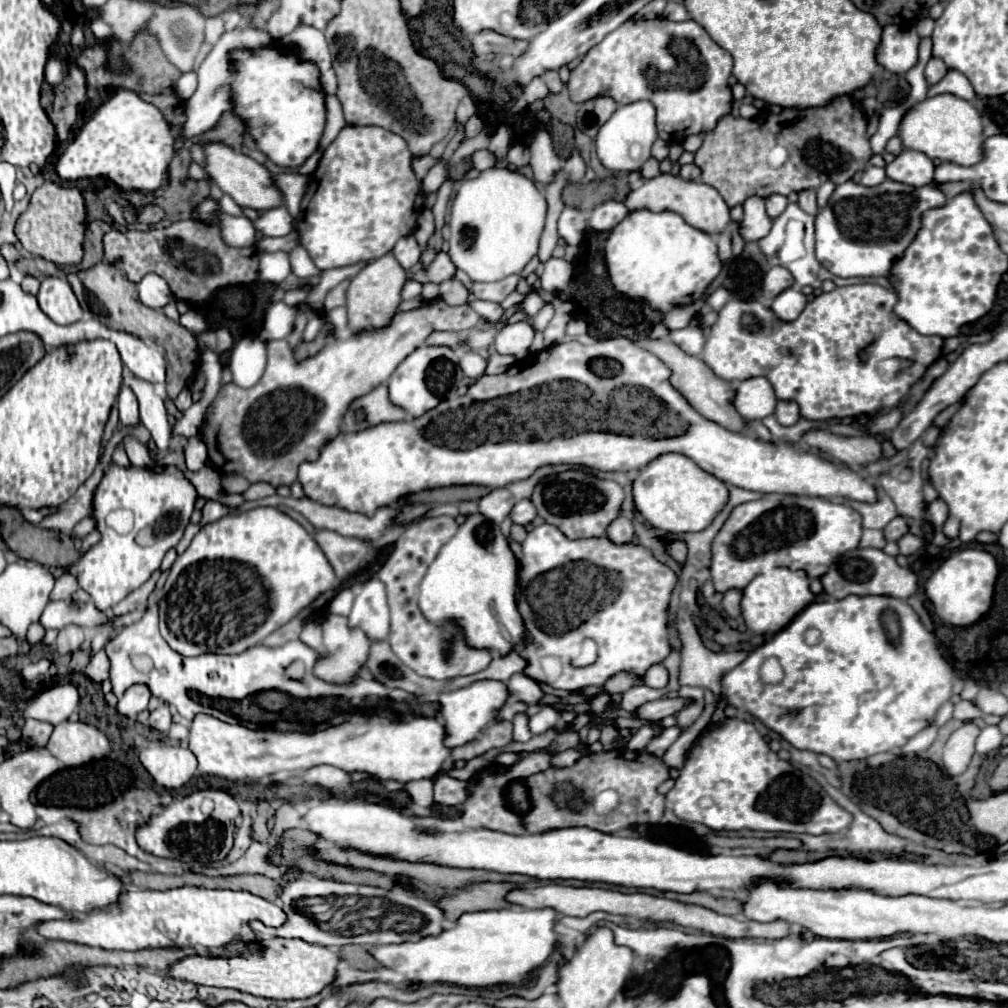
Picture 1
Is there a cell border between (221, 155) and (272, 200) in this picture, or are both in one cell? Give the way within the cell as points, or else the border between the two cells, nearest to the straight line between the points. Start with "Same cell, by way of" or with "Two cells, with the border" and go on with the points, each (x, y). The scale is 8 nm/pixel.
Same cell, by way of (246, 178)

